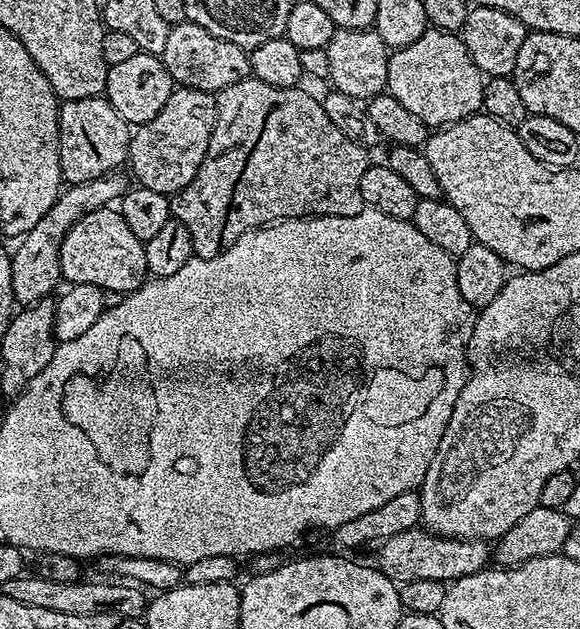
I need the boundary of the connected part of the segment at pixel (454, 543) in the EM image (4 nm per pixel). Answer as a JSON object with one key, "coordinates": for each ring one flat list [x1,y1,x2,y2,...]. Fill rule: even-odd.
{"coordinates":[[426,528,397,532,397,536,389,536,389,540,382,542,378,550,377,568,396,584,413,580,437,580,450,584,456,578,473,576,489,562,489,546,486,541,478,538,441,538]]}

